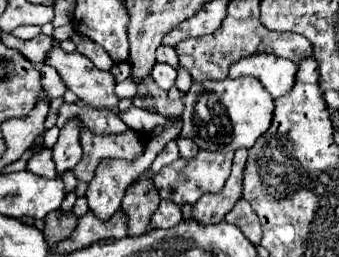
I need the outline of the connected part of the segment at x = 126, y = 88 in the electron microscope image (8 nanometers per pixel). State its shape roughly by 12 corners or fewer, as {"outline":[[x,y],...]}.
{"outline":[[132,78],[116,84],[120,98],[136,96],[136,82]]}

